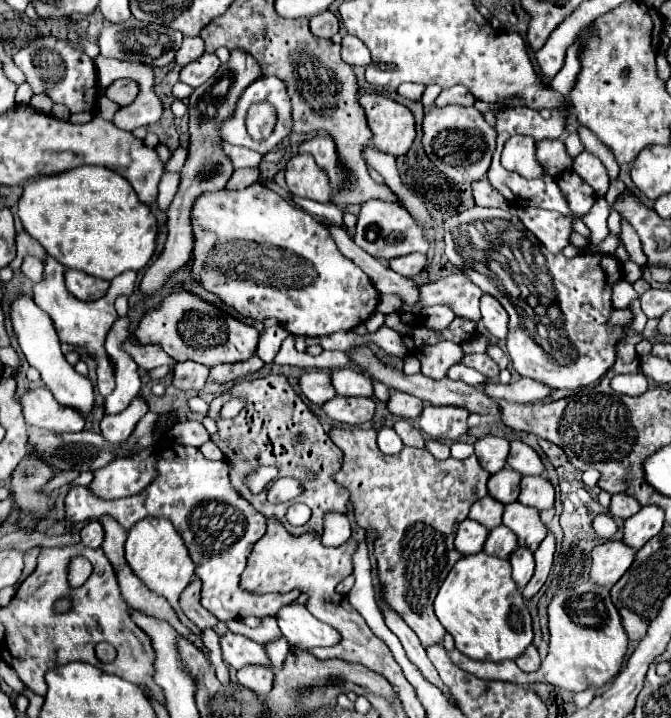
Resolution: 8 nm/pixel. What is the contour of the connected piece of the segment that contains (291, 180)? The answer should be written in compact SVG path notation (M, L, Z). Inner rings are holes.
M296 154L286 164L286 184L296 196L310 198L316 202L330 202L330 182L326 172L316 166L310 154Z

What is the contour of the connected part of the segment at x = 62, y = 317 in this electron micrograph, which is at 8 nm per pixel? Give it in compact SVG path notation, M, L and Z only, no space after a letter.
M46 258L46 264L44 264L44 280L34 284L34 302L50 314L54 326L56 326L56 332L60 336L60 342L68 344L68 346L76 346L76 348L82 348L86 350L94 362L96 362L96 376L98 376L98 392L102 396L108 396L112 394L114 390L114 364L104 348L104 342L106 342L106 334L108 330L112 328L112 324L116 322L118 314L114 310L114 300L122 294L132 294L134 290L134 282L136 282L136 272L130 270L126 274L120 274L118 278L114 278L110 282L110 290L106 292L106 296L102 296L100 300L96 302L82 302L78 298L74 298L68 288L64 286L64 266L60 262L56 262L54 258Z

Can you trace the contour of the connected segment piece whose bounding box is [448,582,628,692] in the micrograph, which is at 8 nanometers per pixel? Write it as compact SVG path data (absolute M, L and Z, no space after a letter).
M584 582L570 590L560 592L552 598L548 606L550 616L550 646L548 656L542 660L542 666L534 674L526 674L518 670L516 662L474 662L466 658L458 650L448 652L450 660L456 662L462 670L484 678L484 680L508 680L514 684L534 684L534 682L550 682L570 692L580 692L588 686L602 688L610 682L622 668L628 636L622 626L622 616L618 608L610 600L610 588L598 586L594 582Z

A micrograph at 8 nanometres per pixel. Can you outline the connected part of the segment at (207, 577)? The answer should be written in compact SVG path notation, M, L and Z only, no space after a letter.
M172 444L166 450L162 450L162 456L158 460L158 478L140 494L136 496L128 496L128 498L116 498L110 500L108 504L102 504L102 498L98 498L94 492L88 490L88 486L74 486L68 496L66 496L66 518L72 522L86 522L90 518L98 518L98 516L112 516L116 518L126 530L130 530L138 520L146 518L146 516L162 516L168 518L174 528L180 532L180 536L184 538L184 544L190 552L192 562L196 564L196 576L202 580L202 604L218 618L218 620L244 620L248 616L276 616L276 612L284 606L294 602L302 592L300 590L292 590L286 594L250 594L248 590L240 588L240 574L246 568L246 558L254 546L256 540L260 540L266 532L266 518L254 510L254 506L240 496L238 490L234 490L234 486L230 484L230 474L228 474L228 466L226 462L212 462L206 460L198 448L192 446L180 446L180 444Z

